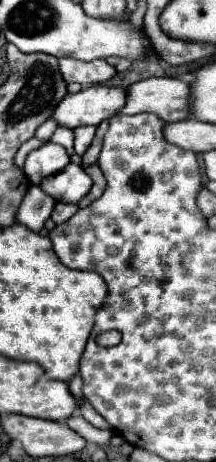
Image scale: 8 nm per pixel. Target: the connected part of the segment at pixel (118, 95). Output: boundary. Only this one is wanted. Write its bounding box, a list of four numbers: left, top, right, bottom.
[53,84,125,130]

